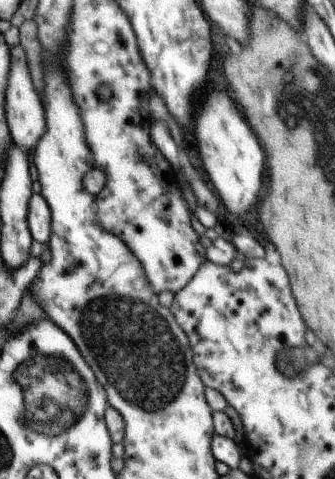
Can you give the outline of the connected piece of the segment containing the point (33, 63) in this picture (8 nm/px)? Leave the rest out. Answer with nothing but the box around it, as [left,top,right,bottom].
[18,19,44,96]

